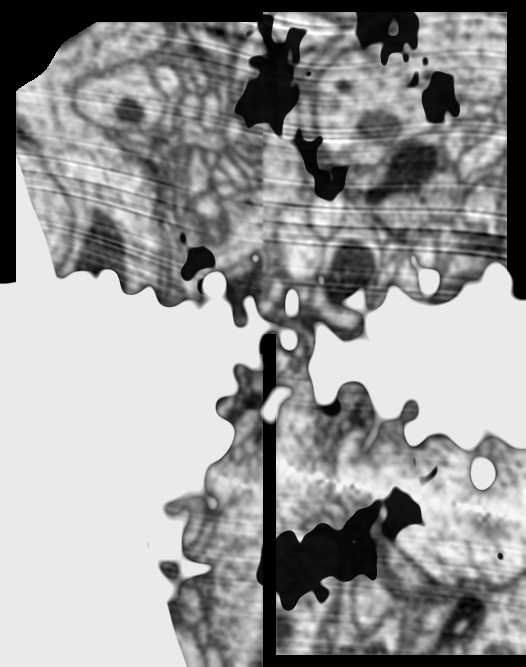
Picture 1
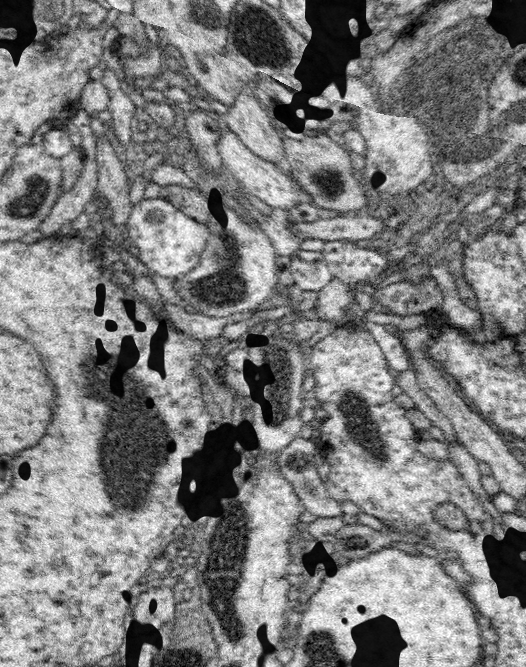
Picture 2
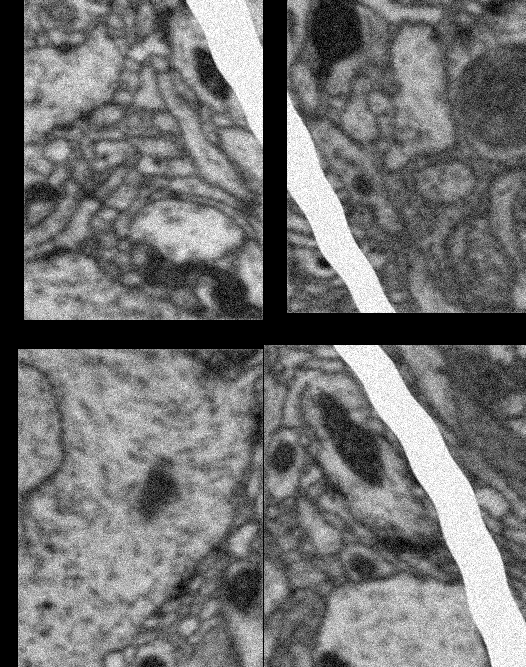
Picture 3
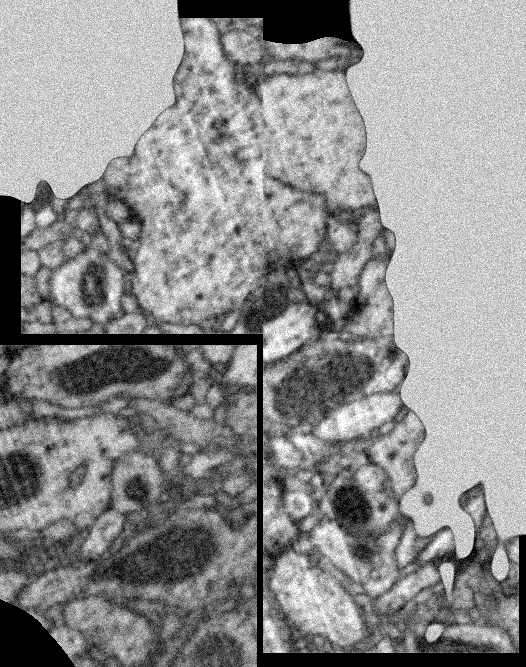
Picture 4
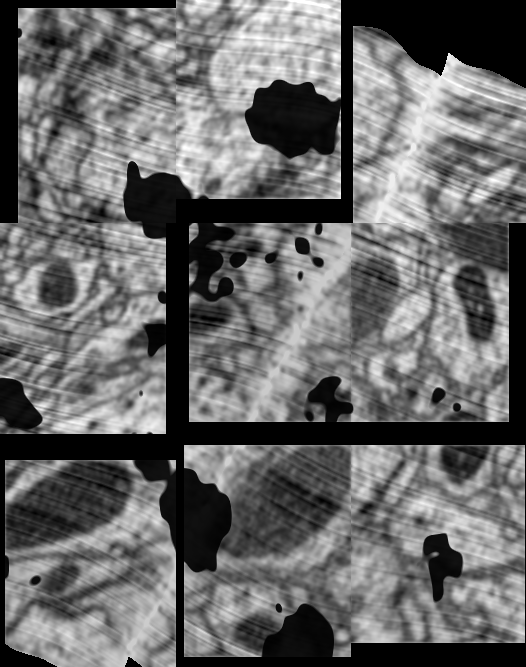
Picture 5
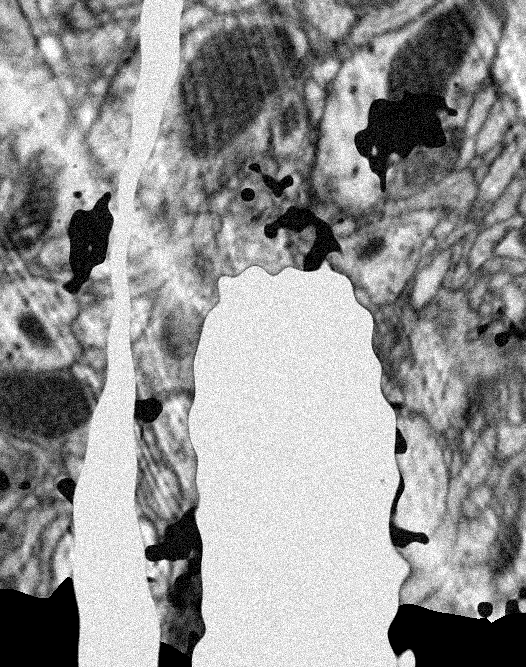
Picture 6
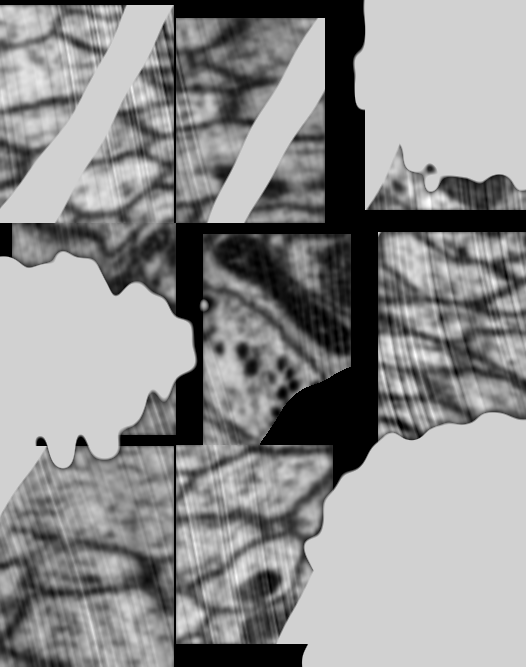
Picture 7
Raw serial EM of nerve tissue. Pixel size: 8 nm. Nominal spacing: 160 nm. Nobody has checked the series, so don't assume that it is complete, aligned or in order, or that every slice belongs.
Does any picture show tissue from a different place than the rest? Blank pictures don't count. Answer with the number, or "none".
7

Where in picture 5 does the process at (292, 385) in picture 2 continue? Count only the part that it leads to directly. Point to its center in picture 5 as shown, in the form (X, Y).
(51, 289)

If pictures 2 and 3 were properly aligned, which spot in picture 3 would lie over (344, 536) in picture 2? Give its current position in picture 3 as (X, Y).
(340, 563)

